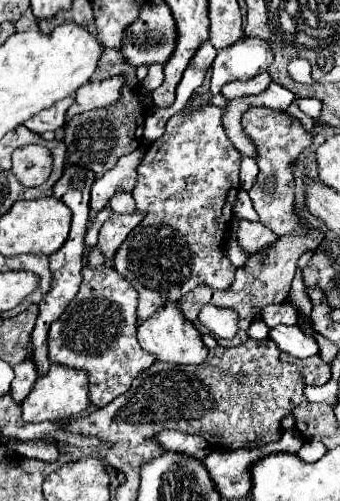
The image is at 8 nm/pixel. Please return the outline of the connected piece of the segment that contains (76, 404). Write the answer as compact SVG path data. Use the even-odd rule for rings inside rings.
M51 365L47 375L37 377L31 393L21 403L21 413L23 413L23 421L41 423L41 421L73 419L81 411L85 411L87 407L89 407L89 401L87 401L87 375L79 373L79 371L73 371L73 369L63 369L63 365Z

